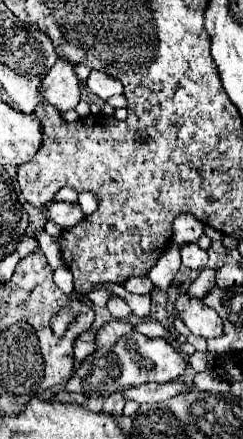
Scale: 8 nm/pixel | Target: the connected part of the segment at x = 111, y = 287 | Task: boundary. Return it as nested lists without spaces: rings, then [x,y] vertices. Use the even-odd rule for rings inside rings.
[[[103,283],[97,287],[98,290],[106,290],[112,294],[116,294],[130,306],[132,312],[138,317],[145,319],[149,317],[151,312],[151,296],[138,295],[129,293],[123,285],[113,283]]]

